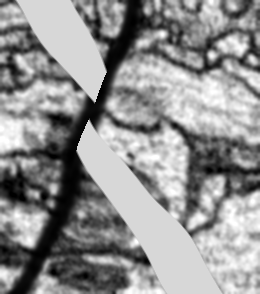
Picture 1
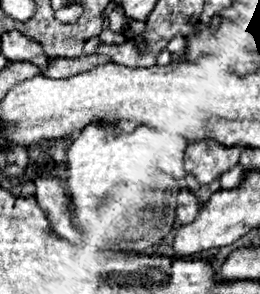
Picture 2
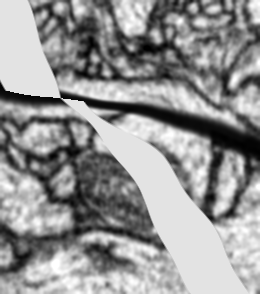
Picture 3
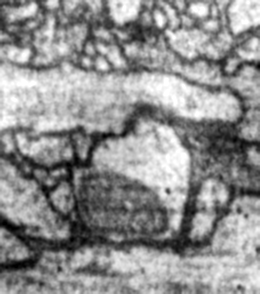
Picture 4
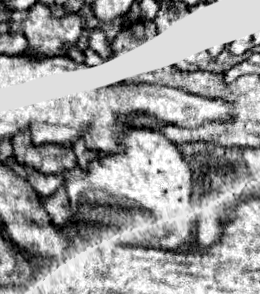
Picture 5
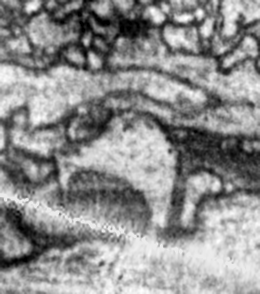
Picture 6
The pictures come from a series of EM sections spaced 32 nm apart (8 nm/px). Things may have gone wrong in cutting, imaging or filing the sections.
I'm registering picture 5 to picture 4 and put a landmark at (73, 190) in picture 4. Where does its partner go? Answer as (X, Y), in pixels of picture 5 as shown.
(72, 201)

